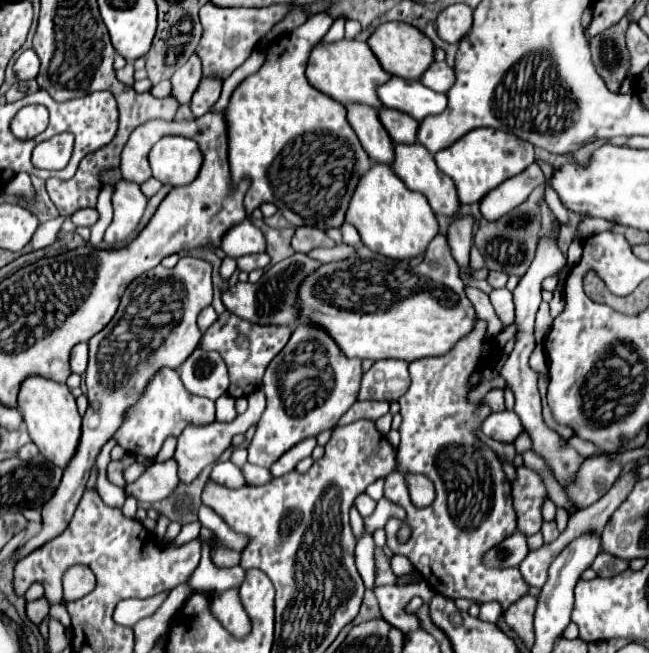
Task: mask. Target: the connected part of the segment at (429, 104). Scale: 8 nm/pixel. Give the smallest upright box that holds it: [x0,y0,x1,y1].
[378,77,448,121]

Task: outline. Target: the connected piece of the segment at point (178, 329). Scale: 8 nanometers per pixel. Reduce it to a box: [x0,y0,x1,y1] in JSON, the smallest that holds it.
[16,255,212,559]

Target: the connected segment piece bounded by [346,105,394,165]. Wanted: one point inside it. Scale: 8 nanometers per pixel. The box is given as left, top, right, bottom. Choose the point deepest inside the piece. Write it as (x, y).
(364, 120)

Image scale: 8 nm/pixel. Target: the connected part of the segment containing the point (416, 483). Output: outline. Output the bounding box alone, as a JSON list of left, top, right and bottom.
[408,475,434,505]

